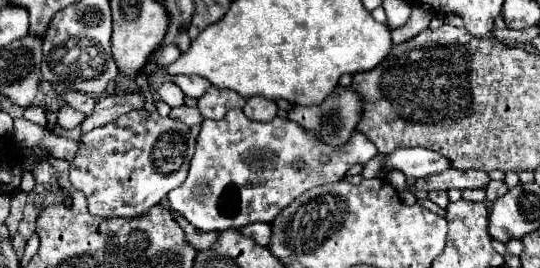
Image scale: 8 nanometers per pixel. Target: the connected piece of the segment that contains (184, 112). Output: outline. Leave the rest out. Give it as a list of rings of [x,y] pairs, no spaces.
[[[186,105],[172,109],[172,111],[170,111],[170,117],[182,121],[182,123],[188,125],[188,127],[200,125],[200,121],[202,121],[202,115],[198,113],[198,109],[196,109],[196,107],[186,107]]]

